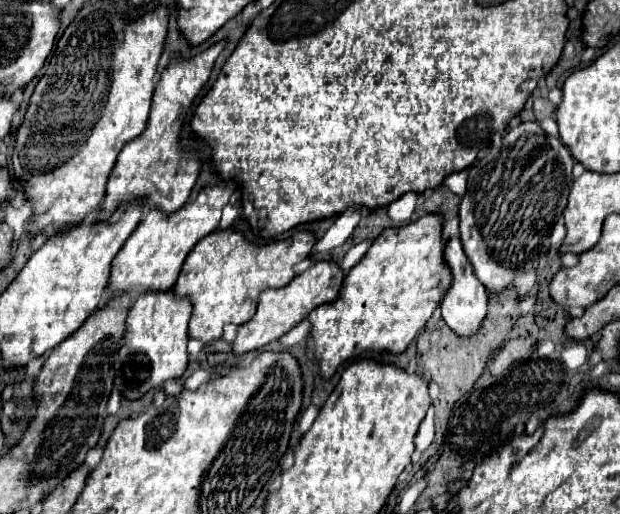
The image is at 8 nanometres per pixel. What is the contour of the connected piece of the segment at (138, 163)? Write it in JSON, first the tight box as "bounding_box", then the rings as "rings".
{"bounding_box":[96,43,224,221],"rings":[[[216,43],[214,47],[210,47],[208,51],[200,53],[198,57],[190,61],[172,59],[170,65],[162,71],[160,83],[152,97],[150,117],[148,117],[144,135],[138,135],[136,139],[126,143],[124,149],[120,151],[116,159],[116,167],[112,169],[108,177],[106,197],[102,207],[98,209],[96,221],[106,221],[120,207],[120,203],[126,205],[126,203],[144,199],[144,203],[152,203],[152,207],[168,215],[178,211],[188,201],[190,191],[198,177],[200,163],[196,157],[184,157],[178,135],[180,135],[180,127],[182,127],[186,111],[190,109],[198,91],[208,81],[210,69],[222,49],[224,49],[224,43]]]}

